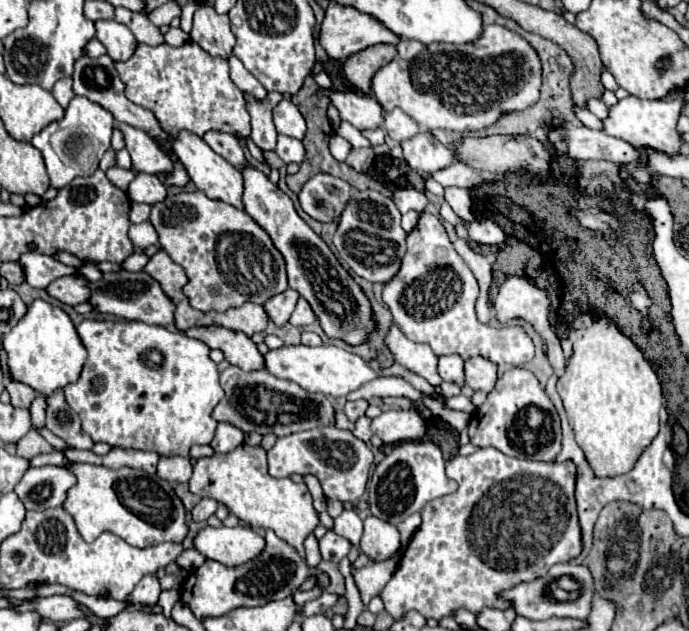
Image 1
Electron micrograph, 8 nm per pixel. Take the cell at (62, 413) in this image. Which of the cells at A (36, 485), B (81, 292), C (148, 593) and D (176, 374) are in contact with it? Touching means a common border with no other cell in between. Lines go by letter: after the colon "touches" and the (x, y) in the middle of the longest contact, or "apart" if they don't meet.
A: apart
B: apart
C: apart
D: touches (78, 417)

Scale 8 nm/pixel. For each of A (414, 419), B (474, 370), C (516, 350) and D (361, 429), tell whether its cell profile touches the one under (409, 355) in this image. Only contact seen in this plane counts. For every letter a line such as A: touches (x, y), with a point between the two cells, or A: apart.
A: apart
B: apart
C: touches (414, 340)
D: apart

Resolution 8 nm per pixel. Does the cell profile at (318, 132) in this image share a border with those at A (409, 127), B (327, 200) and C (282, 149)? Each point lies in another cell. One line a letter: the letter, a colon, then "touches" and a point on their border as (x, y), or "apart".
A: apart
B: touches (329, 176)
C: touches (305, 151)

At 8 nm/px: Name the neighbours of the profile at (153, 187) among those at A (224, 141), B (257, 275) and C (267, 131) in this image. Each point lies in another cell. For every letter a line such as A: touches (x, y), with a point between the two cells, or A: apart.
A: apart
B: touches (160, 201)
C: apart

